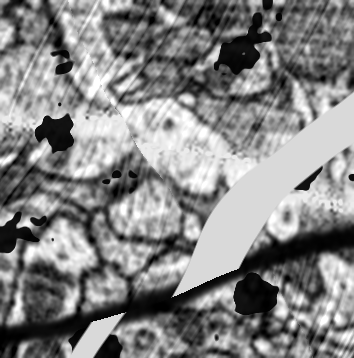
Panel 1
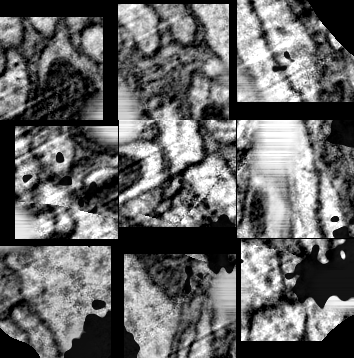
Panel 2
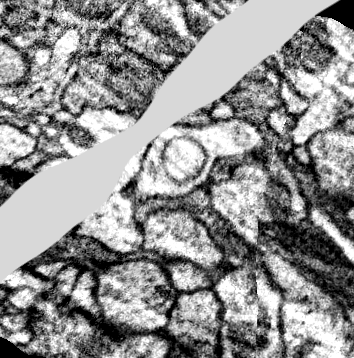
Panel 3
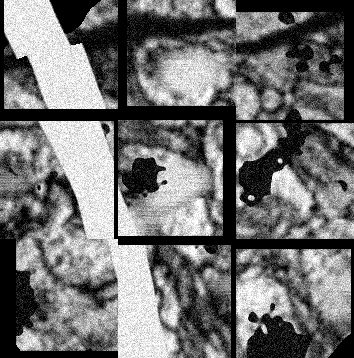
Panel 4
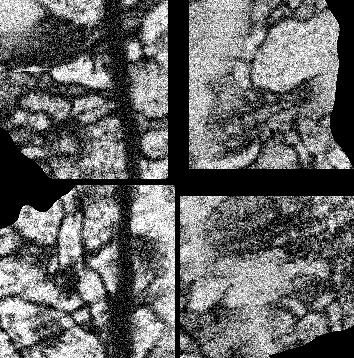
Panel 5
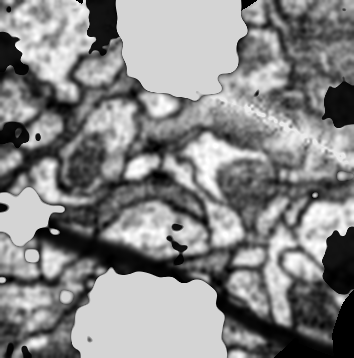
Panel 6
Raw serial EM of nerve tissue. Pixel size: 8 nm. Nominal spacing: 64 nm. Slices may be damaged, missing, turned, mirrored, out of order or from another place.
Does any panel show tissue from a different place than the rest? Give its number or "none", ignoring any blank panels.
2

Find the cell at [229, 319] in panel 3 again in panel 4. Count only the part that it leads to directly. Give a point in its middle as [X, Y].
[12, 159]

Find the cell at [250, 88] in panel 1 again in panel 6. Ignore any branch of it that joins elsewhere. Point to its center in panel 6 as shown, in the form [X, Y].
[259, 67]

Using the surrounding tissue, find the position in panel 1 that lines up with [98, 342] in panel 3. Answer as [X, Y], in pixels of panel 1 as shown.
[188, 314]

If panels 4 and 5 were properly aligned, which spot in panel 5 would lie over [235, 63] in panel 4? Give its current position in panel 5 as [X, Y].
[163, 97]

